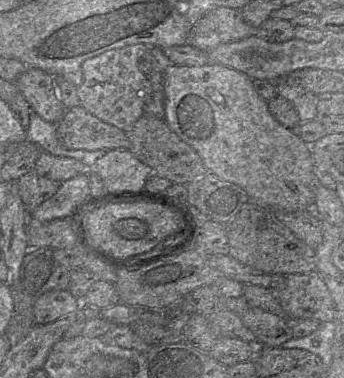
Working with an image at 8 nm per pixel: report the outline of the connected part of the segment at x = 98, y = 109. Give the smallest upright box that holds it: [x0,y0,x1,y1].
[76,44,152,131]

